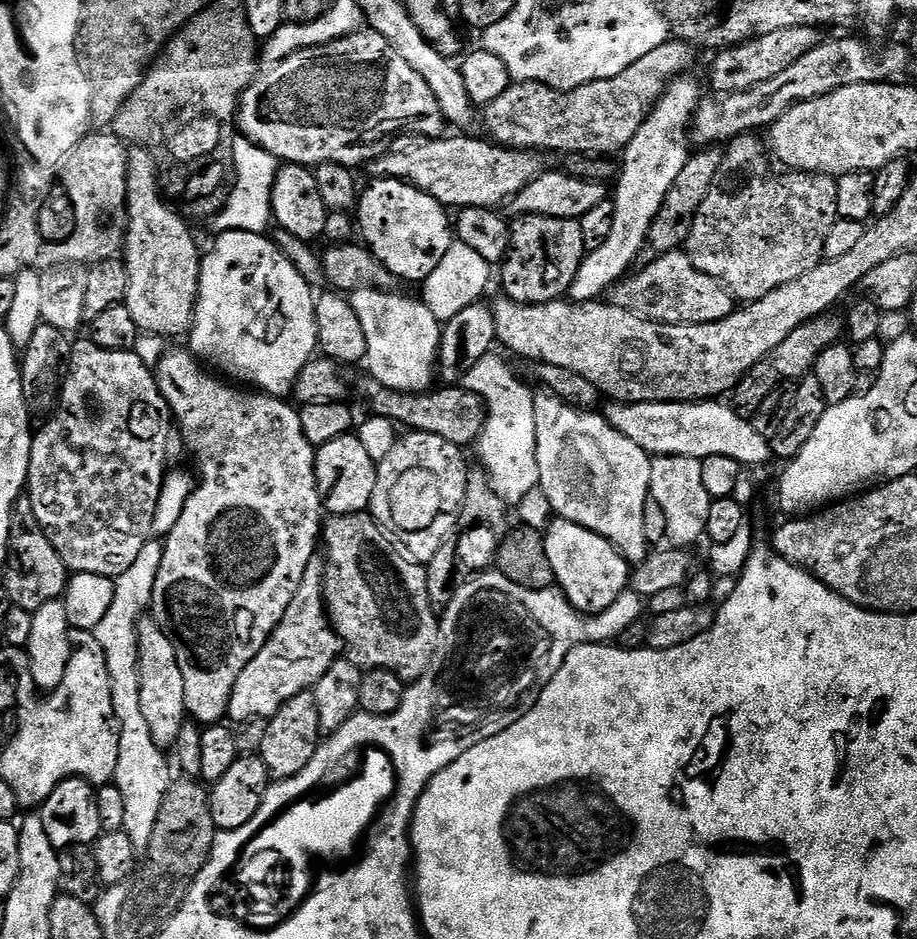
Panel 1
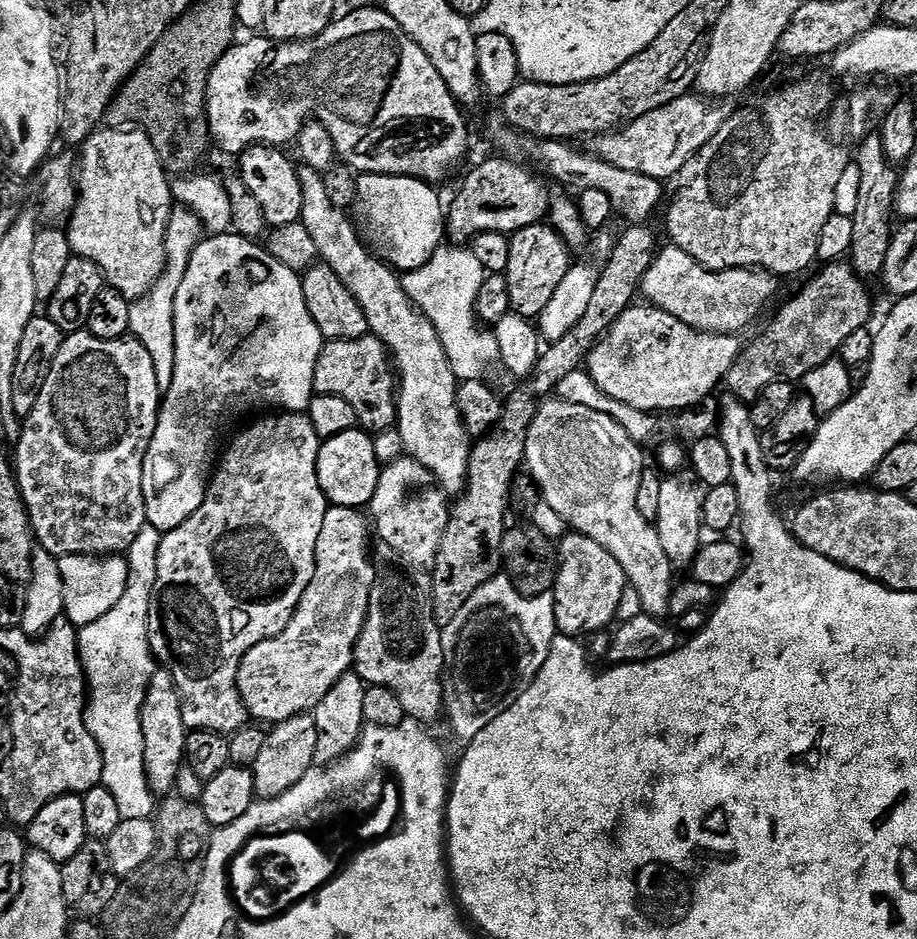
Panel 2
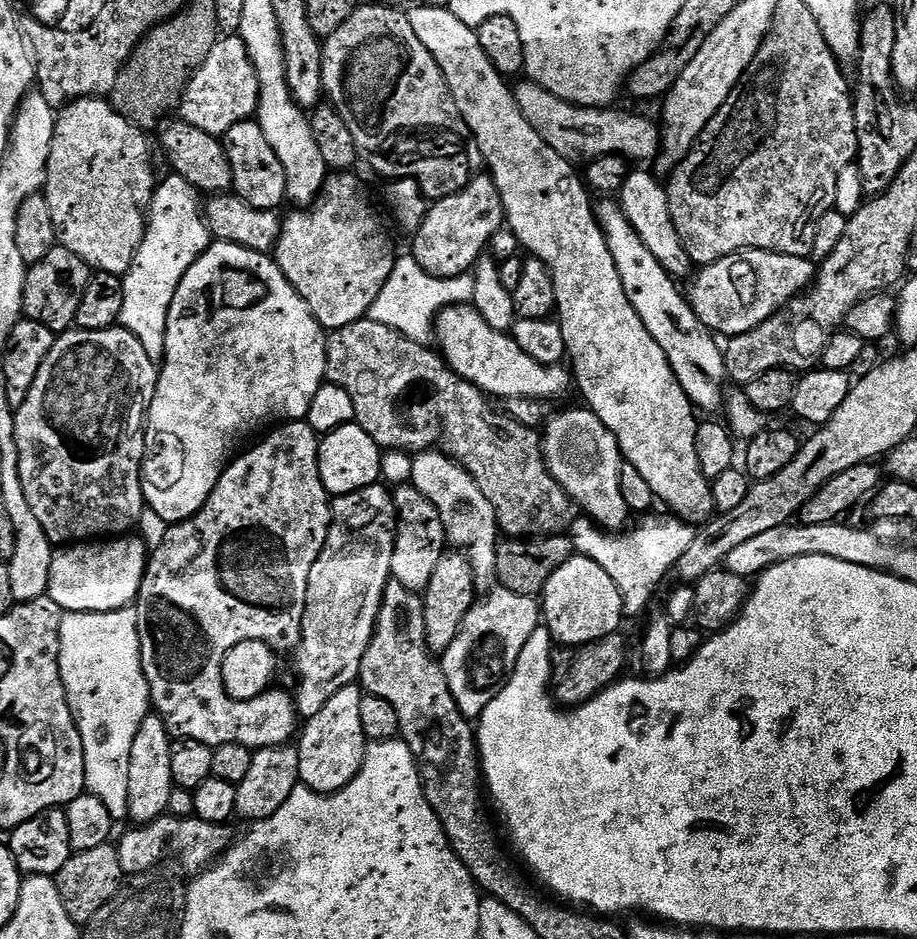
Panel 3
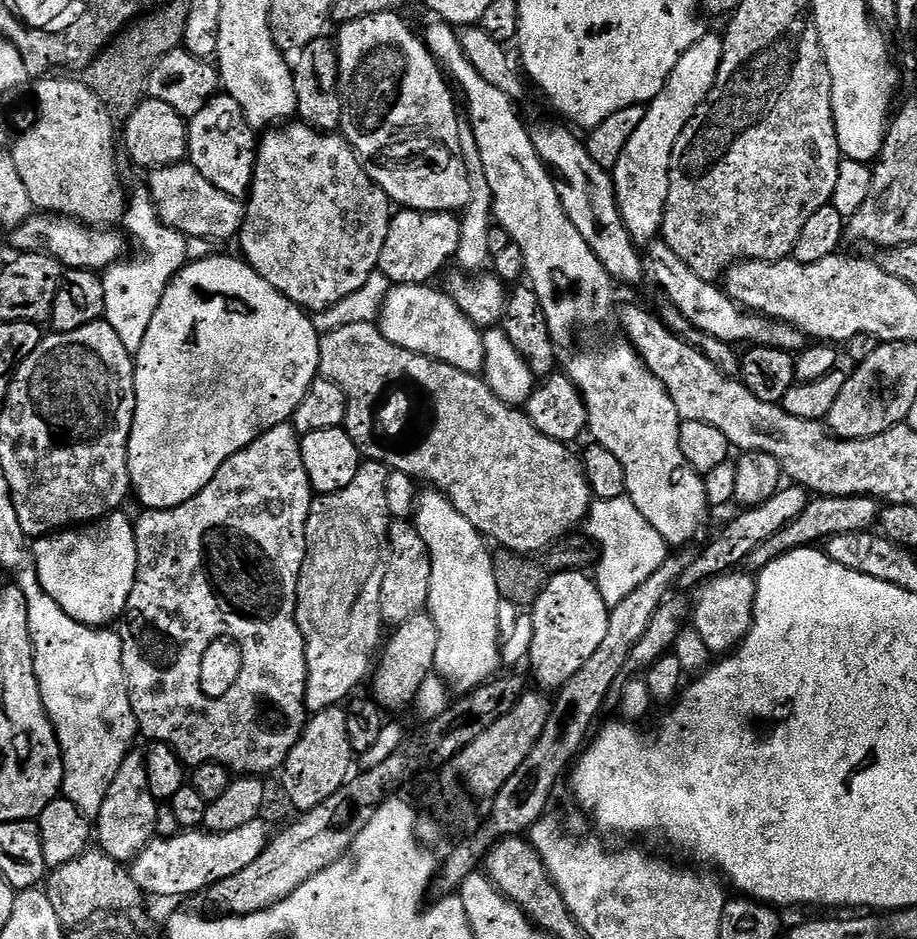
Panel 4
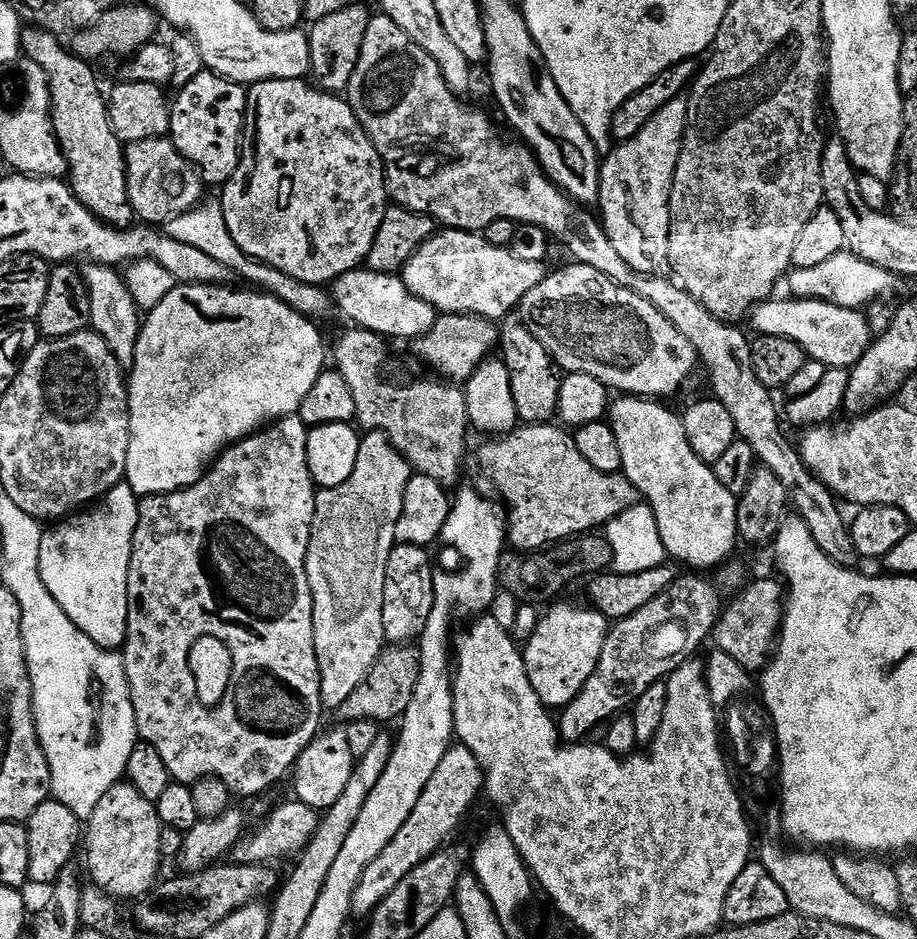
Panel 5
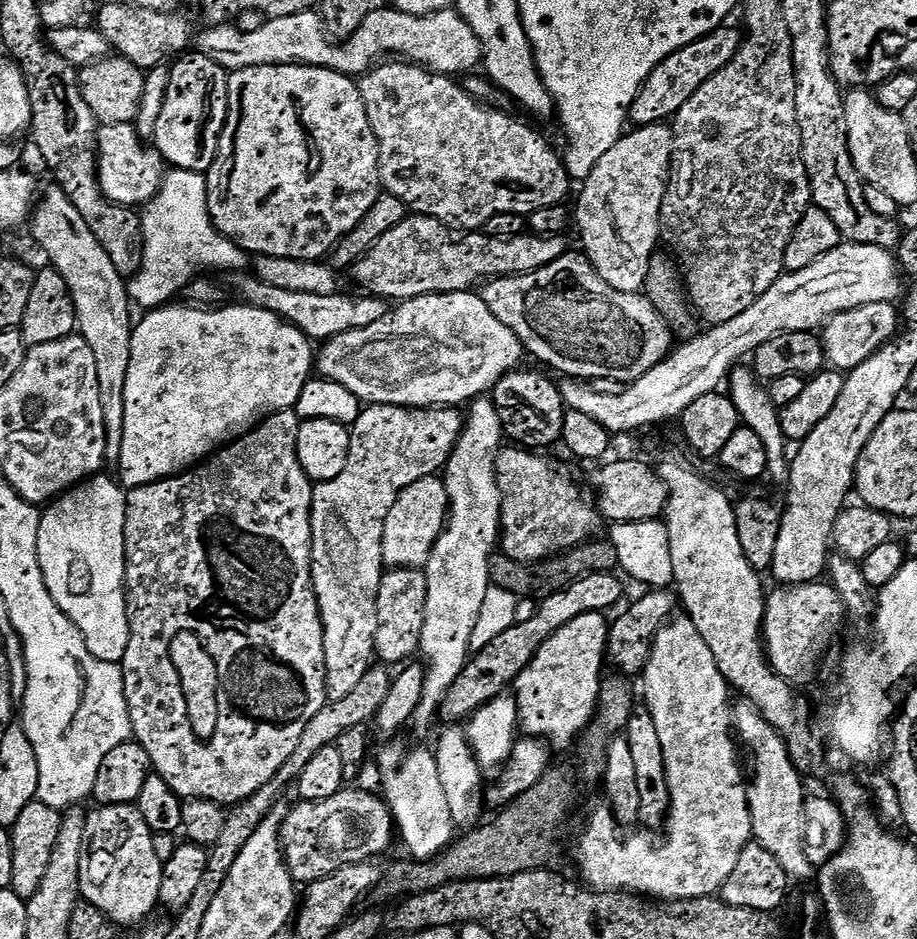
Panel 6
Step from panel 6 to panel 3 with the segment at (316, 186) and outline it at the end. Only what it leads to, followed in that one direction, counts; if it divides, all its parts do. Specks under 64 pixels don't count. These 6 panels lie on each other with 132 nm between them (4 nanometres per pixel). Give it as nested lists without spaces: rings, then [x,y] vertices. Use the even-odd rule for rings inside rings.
[[[333,175],[326,191],[311,207],[285,215],[274,249],[276,265],[304,299],[320,327],[328,332],[367,317],[394,263],[384,224],[367,190],[350,176]]]

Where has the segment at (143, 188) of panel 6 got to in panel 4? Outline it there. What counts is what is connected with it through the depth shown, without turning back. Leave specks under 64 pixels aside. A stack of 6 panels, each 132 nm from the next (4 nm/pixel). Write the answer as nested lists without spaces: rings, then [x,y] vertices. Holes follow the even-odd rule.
[[[191,162],[157,168],[152,173],[152,196],[158,216],[165,224],[193,239],[210,242],[237,237],[247,218],[247,205],[243,199],[220,190]]]

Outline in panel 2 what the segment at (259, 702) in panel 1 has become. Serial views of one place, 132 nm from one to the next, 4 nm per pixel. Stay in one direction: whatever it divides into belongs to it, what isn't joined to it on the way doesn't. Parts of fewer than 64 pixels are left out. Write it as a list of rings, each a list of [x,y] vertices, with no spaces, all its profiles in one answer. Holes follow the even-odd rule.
[[[329,507],[322,522],[320,546],[316,549],[314,578],[296,603],[296,612],[290,618],[286,630],[273,640],[263,640],[258,646],[254,646],[240,663],[236,684],[240,688],[240,697],[244,700],[249,717],[256,719],[257,716],[260,720],[279,722],[288,720],[291,716],[311,713],[322,702],[322,698],[330,694],[332,687],[344,677],[345,672],[353,667],[356,643],[360,631],[364,629],[368,603],[374,595],[372,579],[376,572],[368,557],[368,532],[370,536],[370,520],[363,511]]]

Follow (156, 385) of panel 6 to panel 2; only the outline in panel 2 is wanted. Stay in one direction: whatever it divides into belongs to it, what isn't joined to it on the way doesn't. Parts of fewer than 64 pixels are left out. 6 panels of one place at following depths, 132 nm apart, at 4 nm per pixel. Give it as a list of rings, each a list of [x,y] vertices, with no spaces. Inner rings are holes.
[[[237,234],[209,235],[200,241],[193,250],[189,265],[186,266],[185,277],[178,287],[177,297],[174,298],[174,374],[173,381],[167,391],[163,393],[160,405],[160,417],[154,430],[154,438],[148,447],[144,459],[144,473],[142,474],[143,499],[146,502],[148,524],[156,527],[160,534],[173,532],[182,522],[186,522],[196,511],[208,493],[210,477],[214,472],[216,456],[216,439],[220,436],[220,423],[233,412],[236,416],[244,416],[247,412],[256,412],[259,408],[264,410],[279,410],[281,413],[298,412],[307,413],[314,395],[312,383],[314,370],[318,366],[318,358],[322,354],[326,339],[320,332],[306,306],[304,297],[304,282],[297,272],[290,269],[268,252],[267,247],[261,246],[251,239],[245,239]]]

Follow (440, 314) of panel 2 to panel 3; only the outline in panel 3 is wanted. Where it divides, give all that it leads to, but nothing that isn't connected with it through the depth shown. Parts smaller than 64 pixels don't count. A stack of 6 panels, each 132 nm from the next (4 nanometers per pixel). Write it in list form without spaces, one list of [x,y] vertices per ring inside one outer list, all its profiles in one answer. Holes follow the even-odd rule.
[[[411,255],[397,259],[392,266],[392,273],[386,278],[380,293],[368,310],[367,319],[378,322],[395,332],[401,332],[407,340],[416,344],[427,345],[434,336],[436,315],[452,305],[467,305],[472,299],[472,277],[465,274],[443,280],[426,274]]]

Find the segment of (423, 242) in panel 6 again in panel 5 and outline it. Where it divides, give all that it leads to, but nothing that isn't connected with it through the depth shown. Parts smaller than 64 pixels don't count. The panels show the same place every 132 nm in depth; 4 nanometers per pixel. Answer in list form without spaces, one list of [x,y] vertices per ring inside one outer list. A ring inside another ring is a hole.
[[[463,228],[437,230],[425,244],[405,262],[402,279],[410,294],[445,316],[479,316],[482,320],[503,321],[520,307],[520,300],[550,275],[545,262],[525,262],[514,258],[509,248],[491,245],[485,236],[466,232]]]

